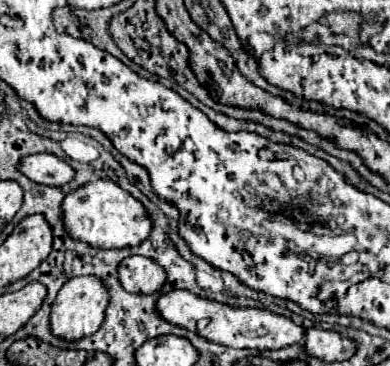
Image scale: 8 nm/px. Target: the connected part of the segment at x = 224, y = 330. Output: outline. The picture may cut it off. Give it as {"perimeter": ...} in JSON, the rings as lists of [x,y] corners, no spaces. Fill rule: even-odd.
{"perimeter":[[[175,289],[159,297],[157,311],[161,317],[165,317],[169,323],[185,327],[189,331],[195,331],[203,335],[205,339],[213,343],[221,343],[227,347],[237,347],[237,349],[281,349],[287,345],[295,345],[303,341],[305,329],[297,323],[293,323],[289,317],[273,313],[269,309],[257,309],[257,307],[231,307],[207,297],[199,297],[191,291],[185,289]]]}

